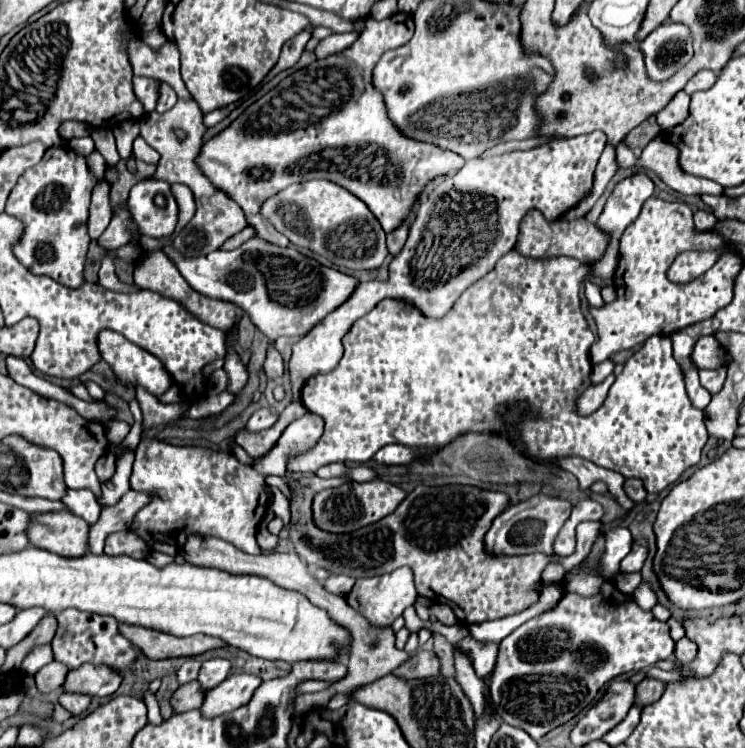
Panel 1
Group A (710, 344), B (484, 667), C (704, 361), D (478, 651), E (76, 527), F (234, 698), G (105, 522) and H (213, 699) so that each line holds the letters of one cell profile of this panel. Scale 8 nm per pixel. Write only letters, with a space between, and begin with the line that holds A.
A C
B D
E
F H
G

